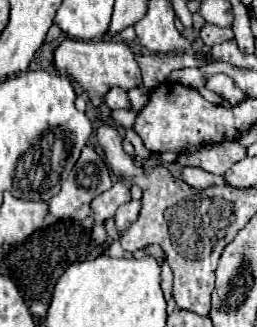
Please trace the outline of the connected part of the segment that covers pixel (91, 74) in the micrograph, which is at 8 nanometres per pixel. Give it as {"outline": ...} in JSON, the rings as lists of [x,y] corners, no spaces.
{"outline":[[[66,37],[56,49],[54,49],[54,59],[52,65],[60,73],[68,73],[90,97],[98,119],[102,121],[100,115],[100,99],[108,93],[108,87],[124,87],[126,91],[132,87],[138,87],[142,83],[140,77],[140,67],[134,59],[134,51],[122,43],[122,41],[112,41],[112,39],[100,39],[100,41],[80,41],[80,39],[70,39]]]}

